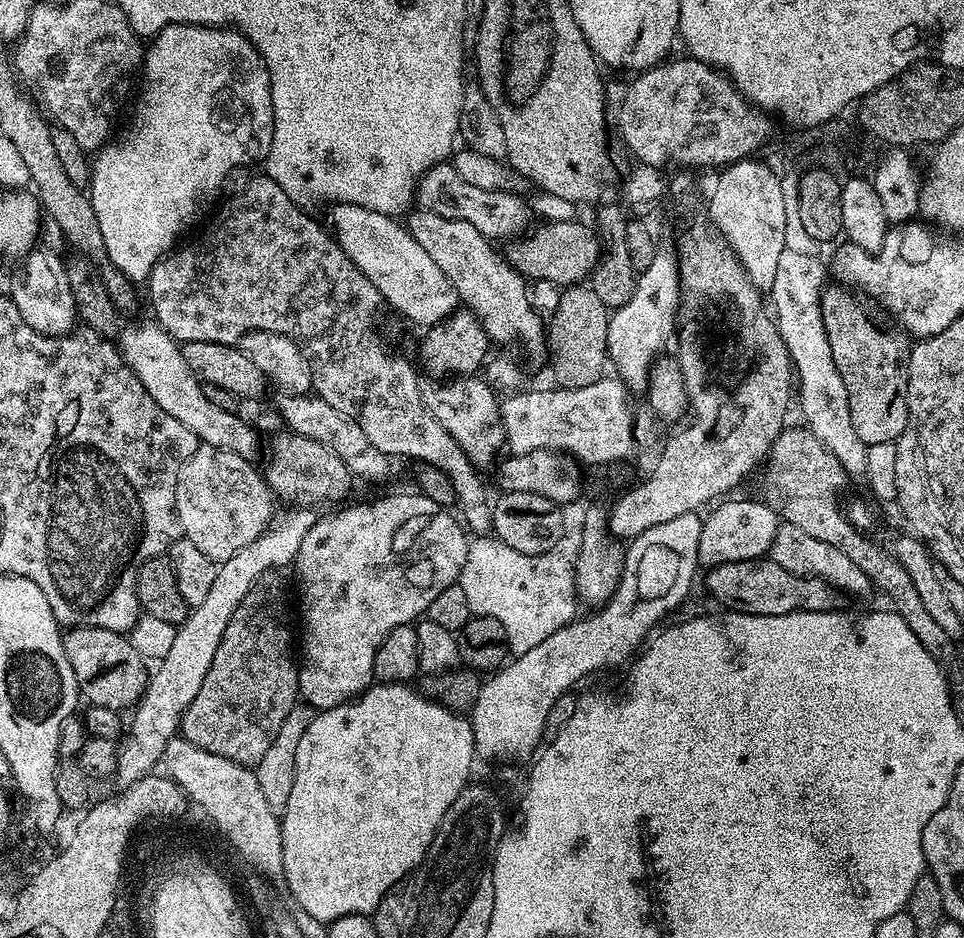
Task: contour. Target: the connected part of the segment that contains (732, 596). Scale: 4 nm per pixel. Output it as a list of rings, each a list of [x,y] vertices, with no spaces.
[[[771,558],[759,560],[743,560],[742,562],[726,562],[717,568],[707,569],[708,592],[716,600],[725,604],[725,609],[738,612],[749,612],[759,616],[777,616],[791,612],[831,612],[832,604],[838,597],[837,589],[833,588],[827,580],[819,580],[816,576],[799,576],[774,562]]]

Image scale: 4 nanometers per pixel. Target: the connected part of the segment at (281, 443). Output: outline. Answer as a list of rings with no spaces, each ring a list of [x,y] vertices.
[[[281,431],[281,436],[272,440],[272,453],[268,456],[268,465],[262,468],[264,481],[272,489],[277,501],[285,500],[288,506],[317,506],[332,504],[335,500],[349,499],[348,491],[354,485],[352,472],[322,442],[314,442],[308,436],[298,436],[294,432]]]

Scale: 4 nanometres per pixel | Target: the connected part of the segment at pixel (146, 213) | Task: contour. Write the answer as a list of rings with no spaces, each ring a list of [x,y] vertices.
[[[167,24],[160,32],[155,33],[154,39],[147,45],[144,54],[144,63],[142,65],[142,80],[144,76],[145,84],[140,88],[140,97],[136,100],[136,109],[132,112],[132,125],[124,132],[124,137],[115,144],[115,142],[109,142],[104,145],[95,153],[94,163],[92,164],[92,179],[90,181],[90,199],[94,206],[94,214],[98,218],[98,226],[102,230],[102,238],[104,239],[104,251],[106,253],[107,263],[122,266],[125,276],[133,282],[147,281],[148,275],[154,270],[154,266],[159,260],[163,260],[165,256],[169,255],[177,247],[176,239],[203,214],[208,208],[208,203],[215,198],[216,195],[221,195],[224,179],[226,174],[230,174],[230,170],[235,168],[243,168],[245,166],[253,166],[259,162],[267,161],[268,151],[272,145],[272,139],[274,138],[274,106],[272,105],[272,83],[270,82],[270,74],[268,68],[264,64],[264,59],[258,54],[258,50],[250,43],[250,41],[242,35],[242,33],[236,31],[231,26],[205,26],[203,24]]]

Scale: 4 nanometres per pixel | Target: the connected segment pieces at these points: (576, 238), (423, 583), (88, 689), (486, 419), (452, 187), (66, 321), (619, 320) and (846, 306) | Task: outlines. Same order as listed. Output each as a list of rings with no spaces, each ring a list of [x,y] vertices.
[[[579,219],[538,223],[540,225],[536,229],[533,227],[525,231],[509,243],[512,245],[506,251],[508,263],[529,281],[548,279],[550,283],[560,284],[559,286],[576,286],[587,281],[600,261],[602,241],[591,223],[580,223]]]
[[[415,494],[415,495],[416,495],[416,496],[384,496],[384,497],[382,497],[382,498],[381,498],[381,500],[372,500],[372,501],[370,501],[370,502],[369,502],[369,504],[352,504],[352,503],[349,503],[349,504],[348,504],[348,505],[347,505],[347,506],[344,506],[344,507],[348,507],[348,506],[349,506],[349,508],[344,508],[344,509],[342,509],[342,510],[341,510],[341,512],[336,512],[336,513],[334,513],[334,514],[333,514],[333,516],[323,516],[323,515],[321,515],[321,516],[320,516],[320,517],[319,517],[319,518],[318,518],[318,519],[317,519],[317,520],[316,520],[316,522],[315,522],[315,524],[314,524],[314,526],[310,526],[310,530],[306,530],[306,538],[302,538],[302,546],[298,546],[298,554],[297,554],[297,555],[296,555],[296,559],[295,559],[295,561],[294,561],[294,569],[295,569],[295,568],[296,568],[296,576],[297,576],[297,578],[298,578],[298,579],[300,579],[300,620],[301,620],[301,622],[302,622],[302,623],[304,623],[304,660],[303,660],[303,656],[302,656],[302,663],[301,663],[301,664],[300,664],[300,665],[299,665],[299,670],[300,670],[300,696],[301,696],[301,697],[302,697],[302,700],[303,700],[303,703],[305,703],[305,704],[307,704],[307,705],[309,705],[309,706],[311,706],[311,707],[312,707],[312,708],[313,708],[313,709],[316,709],[316,710],[323,710],[323,709],[325,709],[325,708],[337,708],[337,707],[338,707],[338,706],[342,706],[342,705],[343,705],[343,704],[346,704],[346,703],[349,703],[349,702],[351,702],[351,701],[353,701],[353,700],[355,700],[355,699],[356,699],[356,697],[357,697],[357,696],[359,696],[359,695],[360,695],[360,693],[361,693],[361,692],[363,692],[363,691],[364,691],[364,689],[365,689],[365,688],[367,688],[367,687],[369,687],[369,685],[371,685],[371,684],[372,684],[372,683],[373,683],[373,680],[374,680],[374,656],[375,656],[375,655],[376,655],[376,654],[378,654],[378,646],[382,646],[382,642],[386,642],[386,634],[390,634],[390,630],[394,630],[394,629],[395,629],[395,628],[397,628],[397,627],[398,627],[398,626],[402,626],[402,625],[403,625],[403,624],[412,624],[412,623],[413,623],[413,622],[416,622],[416,621],[419,621],[419,620],[420,620],[420,619],[421,619],[421,617],[423,617],[423,616],[424,616],[424,615],[425,615],[425,613],[427,613],[427,610],[428,610],[428,607],[429,607],[429,606],[430,606],[430,602],[434,602],[434,598],[438,598],[438,594],[442,594],[442,590],[446,590],[446,586],[450,586],[450,585],[451,585],[451,584],[455,584],[455,583],[457,583],[457,581],[459,581],[459,579],[460,579],[460,571],[461,571],[461,570],[462,570],[462,568],[463,568],[463,564],[464,564],[464,563],[465,563],[465,562],[466,562],[466,558],[467,558],[467,548],[468,548],[468,543],[469,543],[469,541],[470,541],[470,540],[469,540],[469,537],[468,537],[468,536],[467,536],[467,535],[466,535],[466,532],[465,532],[465,529],[464,529],[464,528],[463,528],[463,527],[462,527],[462,524],[461,524],[461,521],[460,521],[460,520],[459,520],[459,519],[457,519],[457,517],[456,517],[456,516],[455,516],[455,515],[453,515],[453,516],[454,516],[454,517],[452,517],[452,516],[451,516],[451,515],[452,515],[452,514],[453,514],[453,513],[452,513],[452,512],[451,512],[451,511],[449,511],[449,509],[446,509],[446,508],[443,508],[443,507],[442,507],[442,506],[438,506],[438,502],[434,502],[434,501],[433,501],[433,500],[432,500],[432,499],[430,499],[430,497],[428,497],[428,496],[426,496],[426,495],[423,495],[423,494]]]
[[[68,628],[63,633],[63,637],[66,658],[70,658],[70,666],[74,666],[74,678],[80,687],[81,697],[89,705],[125,710],[124,708],[129,707],[128,709],[131,709],[139,704],[148,686],[150,672],[149,669],[144,669],[146,661],[144,657],[138,654],[138,650],[127,635],[101,628]]]
[[[476,374],[441,380],[424,378],[420,381],[420,393],[430,414],[442,422],[446,434],[450,434],[450,438],[462,446],[466,458],[470,458],[472,464],[483,466],[490,463],[495,458],[496,451],[505,447],[504,419],[500,417],[501,401],[487,379]]]
[[[452,162],[436,164],[420,175],[414,200],[423,211],[442,214],[442,218],[470,222],[470,226],[474,226],[483,236],[489,238],[495,238],[495,236],[516,238],[529,227],[530,204],[528,200],[524,201],[520,194],[512,190],[498,188],[481,190],[478,186],[470,186],[470,182],[466,182],[466,178],[458,174],[456,165]]]
[[[37,246],[24,257],[22,267],[24,276],[15,277],[10,295],[23,320],[47,336],[65,336],[77,327],[76,303],[70,290],[70,278],[66,278],[65,257],[60,257],[52,248]]]
[[[657,251],[656,257],[650,266],[635,277],[635,288],[630,294],[630,300],[615,309],[608,318],[608,354],[611,363],[616,364],[615,375],[623,380],[624,385],[630,390],[647,389],[648,375],[652,369],[652,364],[657,356],[665,351],[668,343],[673,343],[678,332],[678,319],[676,315],[682,312],[682,293],[680,290],[680,261],[677,253]]]
[[[832,282],[820,296],[822,325],[845,383],[855,433],[867,446],[900,439],[908,421],[910,337],[875,300]]]

